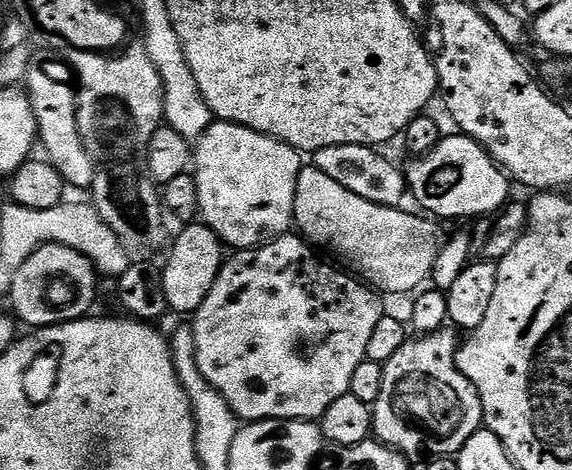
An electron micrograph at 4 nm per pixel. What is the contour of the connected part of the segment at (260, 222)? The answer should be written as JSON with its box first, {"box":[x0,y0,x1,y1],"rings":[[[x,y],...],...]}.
{"box":[193,121,301,251],"rings":[[[222,121],[212,122],[211,128],[198,139],[193,147],[193,174],[197,181],[199,215],[202,222],[217,233],[228,248],[254,251],[292,230],[295,222],[295,194],[297,177],[301,170],[300,152],[285,145],[280,139],[257,133],[248,127]]]}

